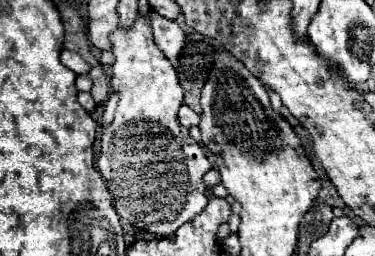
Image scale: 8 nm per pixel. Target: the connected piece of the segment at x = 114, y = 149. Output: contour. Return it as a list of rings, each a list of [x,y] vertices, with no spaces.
[[[138,17],[128,31],[112,33],[112,53],[116,57],[112,65],[110,85],[118,93],[118,107],[114,121],[102,133],[102,149],[98,155],[98,171],[108,181],[108,189],[114,199],[116,213],[136,229],[154,233],[158,237],[170,237],[176,229],[192,221],[208,205],[204,173],[212,167],[204,157],[200,145],[190,137],[186,127],[180,127],[178,109],[182,105],[182,87],[172,63],[160,53],[152,39],[148,17]]]

